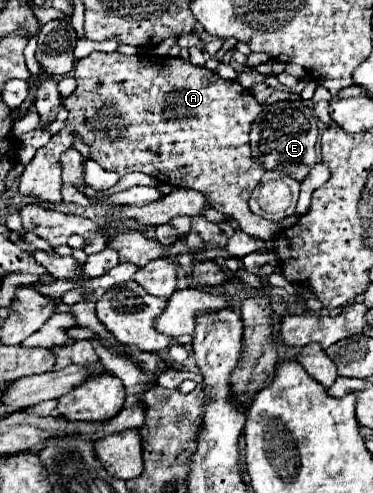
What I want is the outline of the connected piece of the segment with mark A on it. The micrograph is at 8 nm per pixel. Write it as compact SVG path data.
M95 51L79 59L73 77L77 79L77 89L71 97L63 101L63 105L69 109L67 127L53 135L51 141L41 147L31 159L31 163L25 167L19 179L21 195L35 197L39 203L61 203L59 155L71 147L73 137L81 137L91 147L91 159L97 161L105 171L115 171L121 177L133 171L141 171L155 177L159 183L195 189L203 193L211 207L215 207L219 213L231 215L239 223L239 229L249 237L269 241L281 231L277 223L251 213L247 205L251 191L259 185L265 173L265 169L261 169L261 163L253 161L249 147L251 125L259 117L263 107L237 81L225 81L215 71L195 67L181 57L155 57L141 53L121 55L119 51Z

